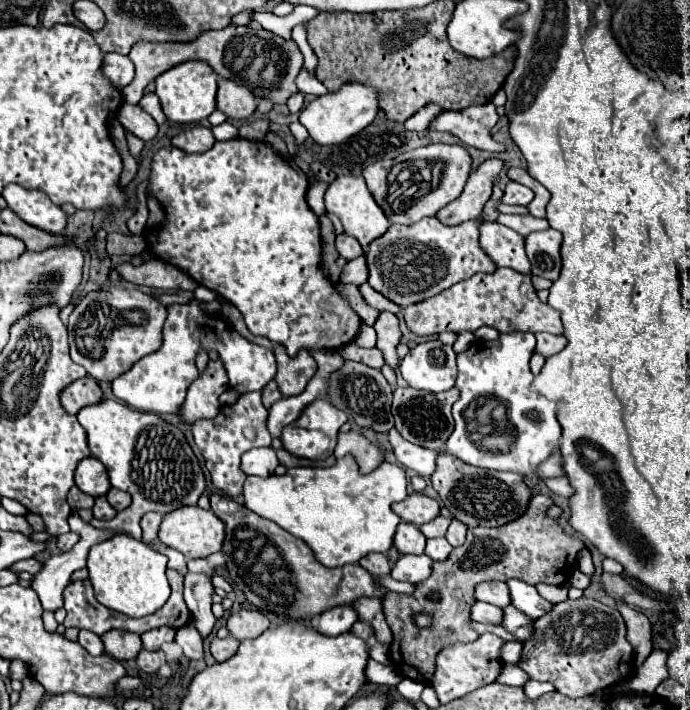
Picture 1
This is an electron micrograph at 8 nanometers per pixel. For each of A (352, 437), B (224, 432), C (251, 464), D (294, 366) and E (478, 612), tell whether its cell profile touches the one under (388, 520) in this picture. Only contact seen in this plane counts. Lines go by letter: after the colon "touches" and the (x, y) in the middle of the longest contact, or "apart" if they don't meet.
A: touches (358, 463)
B: touches (243, 484)
C: touches (261, 475)
D: apart
E: apart

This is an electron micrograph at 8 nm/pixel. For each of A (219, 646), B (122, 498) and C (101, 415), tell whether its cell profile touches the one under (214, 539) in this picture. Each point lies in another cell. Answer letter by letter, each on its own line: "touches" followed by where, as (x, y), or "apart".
A: apart
B: apart
C: touches (180, 507)

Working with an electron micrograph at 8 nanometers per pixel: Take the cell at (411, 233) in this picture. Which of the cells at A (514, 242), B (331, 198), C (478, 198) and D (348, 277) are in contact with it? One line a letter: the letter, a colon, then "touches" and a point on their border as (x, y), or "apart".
A: touches (482, 249)
B: touches (377, 237)
C: touches (455, 223)
D: touches (366, 267)

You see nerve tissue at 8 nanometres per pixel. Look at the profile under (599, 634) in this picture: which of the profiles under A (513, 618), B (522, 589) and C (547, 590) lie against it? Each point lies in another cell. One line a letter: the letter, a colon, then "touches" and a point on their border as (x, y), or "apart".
A: touches (531, 632)
B: touches (543, 613)
C: touches (559, 601)

